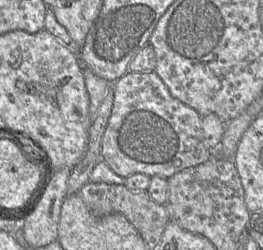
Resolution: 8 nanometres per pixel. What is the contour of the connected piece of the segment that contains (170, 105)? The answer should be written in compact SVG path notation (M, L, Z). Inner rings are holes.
M128 71L122 77L120 77L113 84L114 89L114 100L111 110L111 115L109 117L107 127L103 134L101 150L102 159L109 165L109 167L119 176L129 177L130 175L142 173L149 177L161 176L164 178L170 178L171 176L179 173L187 168L198 166L213 157L215 150L209 150L204 144L204 133L202 130L202 116L200 116L194 109L186 106L178 99L171 96L168 91L167 86L161 80L161 78L156 74L155 71L151 72L131 72Z

